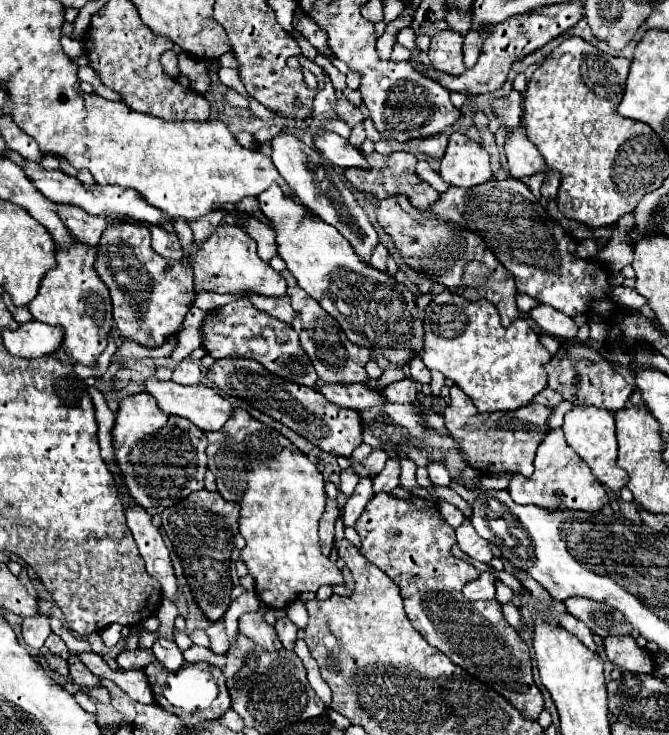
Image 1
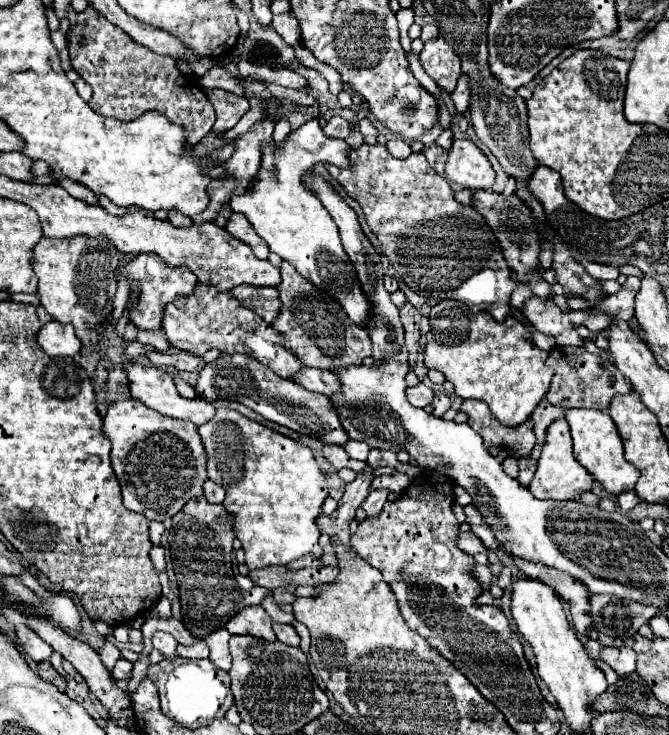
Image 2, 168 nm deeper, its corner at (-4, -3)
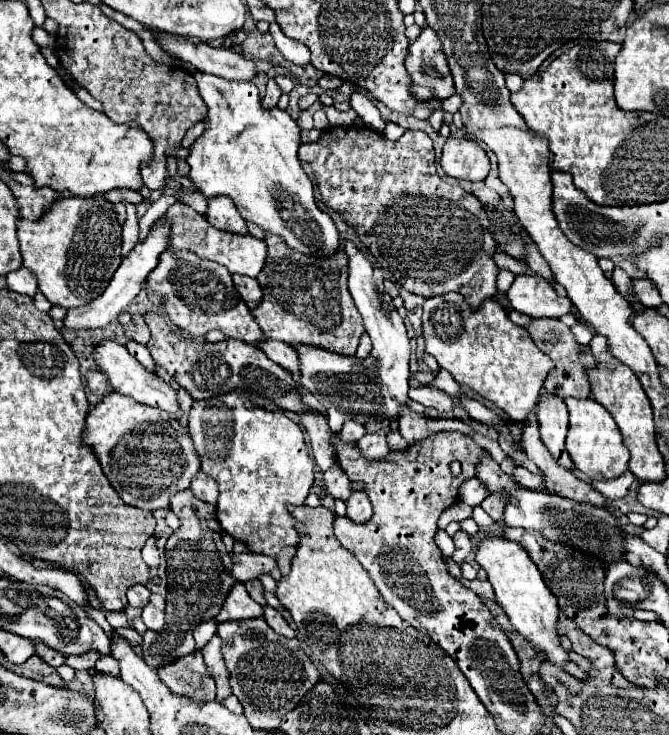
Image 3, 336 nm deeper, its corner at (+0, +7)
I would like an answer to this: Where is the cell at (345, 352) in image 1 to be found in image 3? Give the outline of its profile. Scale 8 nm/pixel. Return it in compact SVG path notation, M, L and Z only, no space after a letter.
M266 235L266 245L268 245L268 261L260 271L260 275L256 277L264 291L264 297L262 303L256 307L256 311L252 311L264 335L276 341L284 341L292 347L312 345L340 355L354 355L358 349L358 341L364 333L364 327L362 327L362 317L348 291L348 259L344 257L344 251L340 251L340 255L334 259L304 257L288 249L284 245L284 239L276 235Z

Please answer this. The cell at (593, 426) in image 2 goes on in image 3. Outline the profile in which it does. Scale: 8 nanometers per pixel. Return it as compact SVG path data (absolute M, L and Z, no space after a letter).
M568 399L564 401L570 413L570 429L566 437L566 449L576 465L592 481L608 481L620 477L628 469L630 453L622 443L622 435L612 415L594 399Z

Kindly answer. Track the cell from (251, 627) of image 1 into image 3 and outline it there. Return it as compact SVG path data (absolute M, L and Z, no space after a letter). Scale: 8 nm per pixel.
M236 583L232 587L232 593L228 593L228 601L224 601L224 609L216 615L218 623L224 621L244 621L244 619L256 619L262 617L262 607L252 601L246 587L242 583Z

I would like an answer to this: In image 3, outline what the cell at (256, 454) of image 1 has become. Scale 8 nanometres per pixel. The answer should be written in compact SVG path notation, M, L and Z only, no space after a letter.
M226 393L212 399L194 401L188 419L188 431L202 461L202 471L208 473L220 487L216 503L216 519L220 527L234 539L246 543L254 553L276 555L284 547L296 547L306 527L296 521L288 505L304 505L314 485L314 461L304 443L302 429L284 413L270 413L254 405L244 393Z

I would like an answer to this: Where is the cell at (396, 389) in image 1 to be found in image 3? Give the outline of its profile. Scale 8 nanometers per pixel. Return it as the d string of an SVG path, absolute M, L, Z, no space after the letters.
M420 385L412 387L408 391L408 397L422 403L424 407L436 407L438 411L452 411L452 399L444 391L432 387L432 385Z

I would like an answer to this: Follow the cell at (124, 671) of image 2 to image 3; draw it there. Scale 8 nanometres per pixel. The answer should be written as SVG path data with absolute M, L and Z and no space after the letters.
M104 655L104 657L100 657L100 659L96 661L94 669L102 671L102 673L112 673L112 675L116 675L116 677L120 675L120 665L118 665L118 661L116 661L112 655Z

